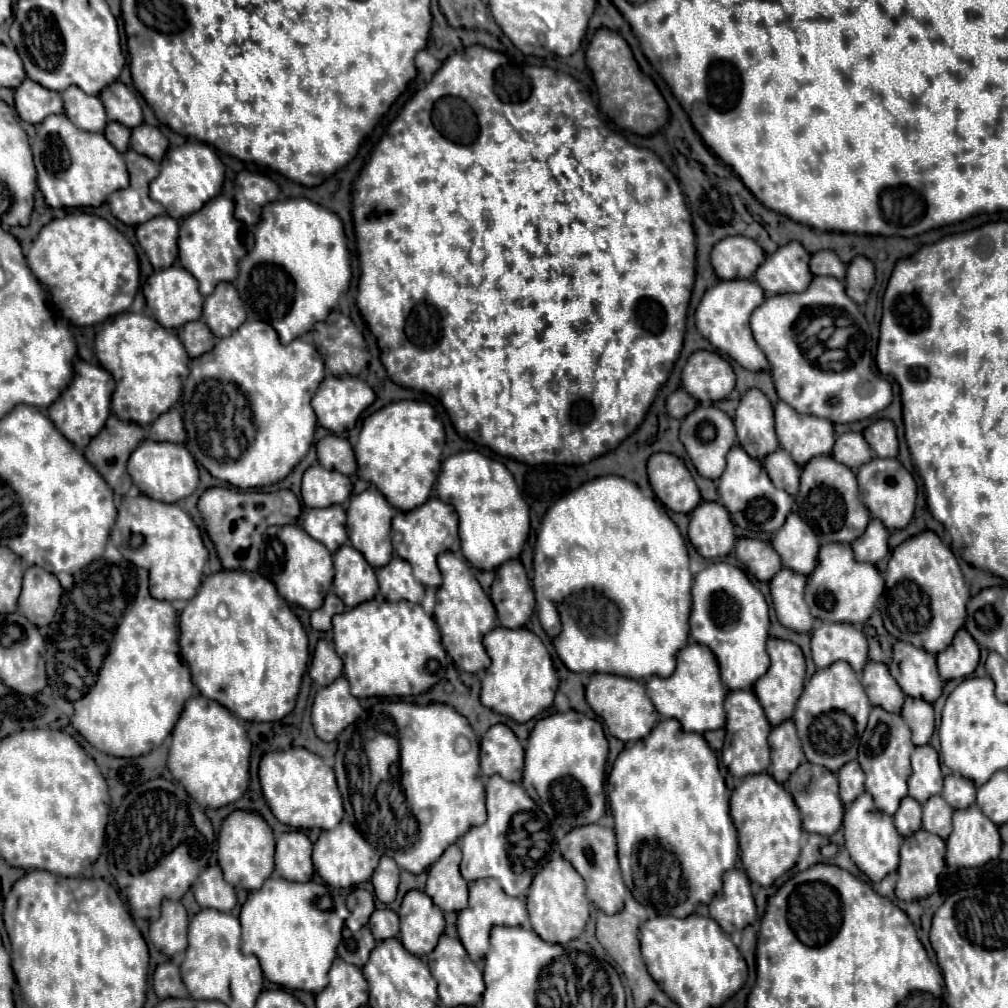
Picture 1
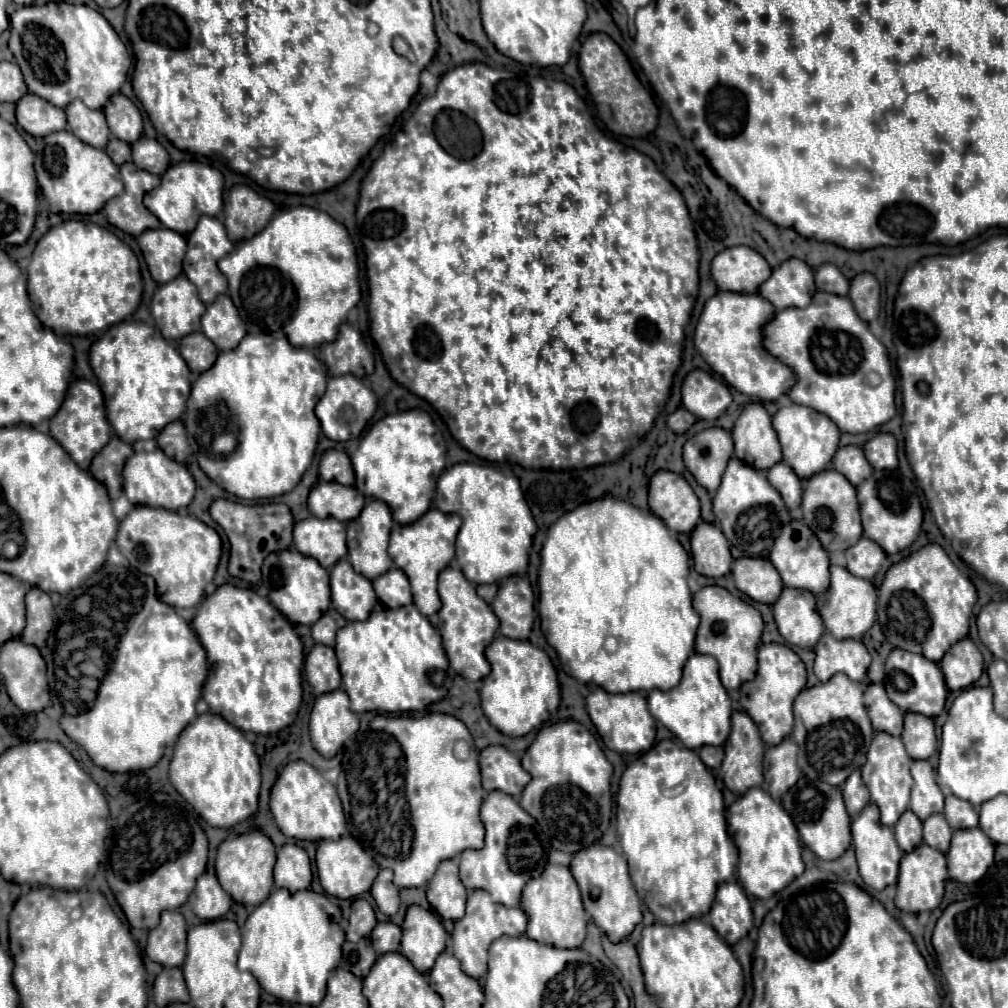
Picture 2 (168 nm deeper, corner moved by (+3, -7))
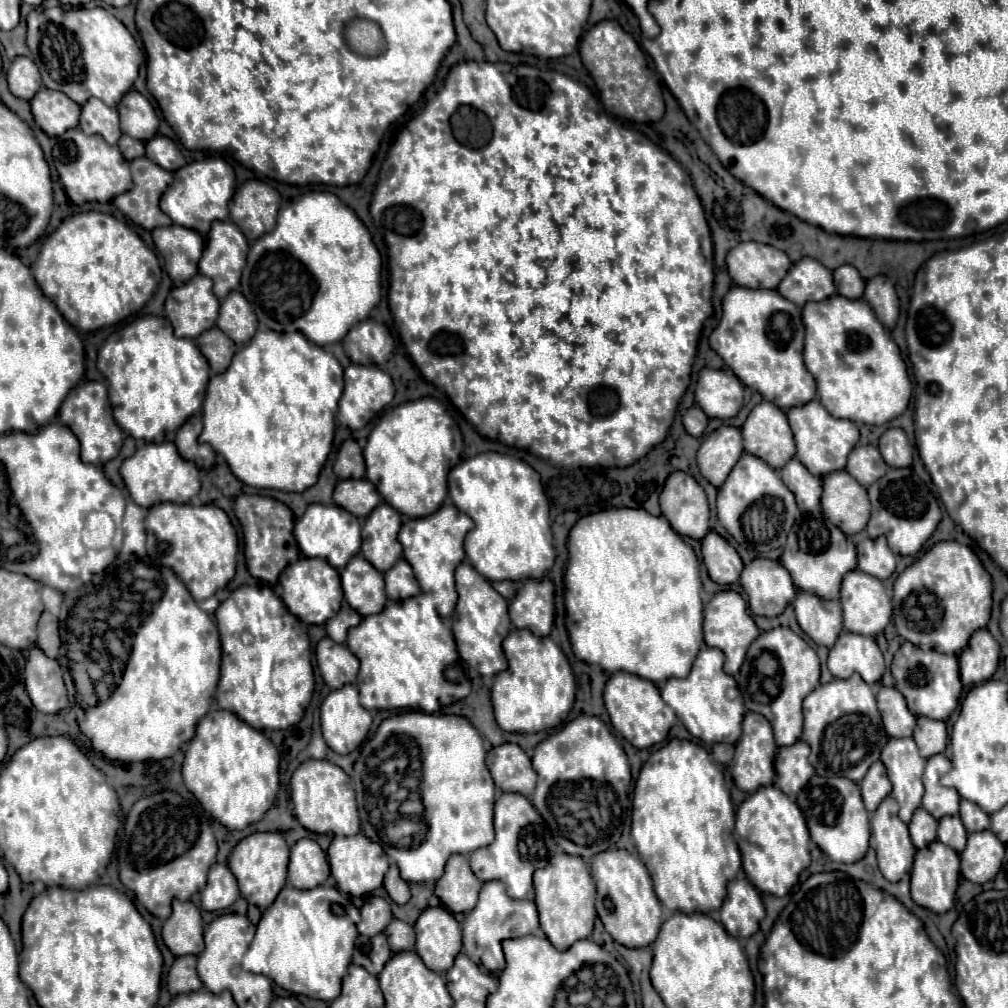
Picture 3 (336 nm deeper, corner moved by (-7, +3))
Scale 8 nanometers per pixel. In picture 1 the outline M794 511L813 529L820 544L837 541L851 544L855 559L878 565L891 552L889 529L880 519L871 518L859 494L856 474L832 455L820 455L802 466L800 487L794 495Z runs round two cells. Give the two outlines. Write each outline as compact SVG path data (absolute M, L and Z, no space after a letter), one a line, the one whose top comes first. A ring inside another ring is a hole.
M820 455L802 466L800 487L794 495L794 511L813 529L820 544L837 541L851 544L865 532L871 519L859 494L856 474L832 455Z
M871 518L865 532L851 543L855 559L878 565L891 552L888 544L889 529L880 519Z

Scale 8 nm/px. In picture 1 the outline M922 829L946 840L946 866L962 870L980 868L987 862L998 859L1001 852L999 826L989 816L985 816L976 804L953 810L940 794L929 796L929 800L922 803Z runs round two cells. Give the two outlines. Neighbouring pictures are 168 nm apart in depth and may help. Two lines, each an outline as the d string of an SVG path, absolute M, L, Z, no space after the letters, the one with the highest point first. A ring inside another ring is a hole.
M940 794L929 796L929 800L922 803L922 829L946 840L952 833L953 811Z
M976 804L967 808L954 809L952 816L952 833L946 839L946 866L955 868L974 869L980 868L992 860L998 859L1002 848L999 826L993 823L989 816L985 816Z

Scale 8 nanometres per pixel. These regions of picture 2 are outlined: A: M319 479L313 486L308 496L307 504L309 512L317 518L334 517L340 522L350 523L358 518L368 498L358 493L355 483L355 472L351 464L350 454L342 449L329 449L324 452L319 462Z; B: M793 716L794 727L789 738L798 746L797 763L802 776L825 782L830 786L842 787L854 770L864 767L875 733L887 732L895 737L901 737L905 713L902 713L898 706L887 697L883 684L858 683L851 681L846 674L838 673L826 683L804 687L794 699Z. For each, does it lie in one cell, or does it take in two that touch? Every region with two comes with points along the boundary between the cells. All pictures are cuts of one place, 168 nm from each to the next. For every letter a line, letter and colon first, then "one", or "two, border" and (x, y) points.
A: two, border (320, 480), (335, 481), (341, 485), (352, 486)
B: two, border (867, 685), (863, 694), (863, 704), (875, 732)

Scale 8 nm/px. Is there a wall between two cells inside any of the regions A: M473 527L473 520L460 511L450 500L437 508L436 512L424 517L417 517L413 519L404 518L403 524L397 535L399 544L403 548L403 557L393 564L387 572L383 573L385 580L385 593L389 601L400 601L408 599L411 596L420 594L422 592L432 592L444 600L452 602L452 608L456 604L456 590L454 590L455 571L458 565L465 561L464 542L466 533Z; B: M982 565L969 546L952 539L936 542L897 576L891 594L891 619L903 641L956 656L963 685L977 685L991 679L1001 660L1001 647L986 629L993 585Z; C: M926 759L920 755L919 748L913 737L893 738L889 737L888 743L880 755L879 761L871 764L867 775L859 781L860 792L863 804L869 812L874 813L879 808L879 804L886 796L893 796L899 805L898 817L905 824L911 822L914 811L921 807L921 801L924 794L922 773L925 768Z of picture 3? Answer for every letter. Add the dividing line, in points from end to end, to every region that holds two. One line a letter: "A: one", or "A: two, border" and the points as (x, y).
A: two, border (402, 557), (411, 566), (411, 570), (420, 587)
B: two, border (985, 627), (981, 627), (970, 635), (966, 646), (957, 656)
C: two, border (879, 761), (890, 783), (891, 794)

